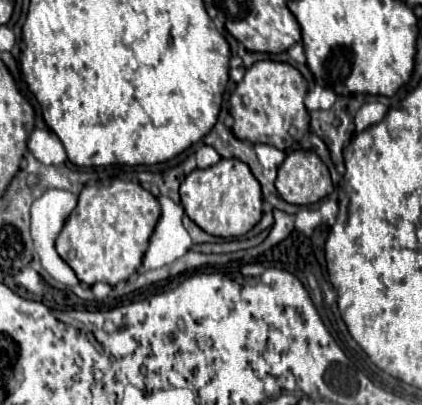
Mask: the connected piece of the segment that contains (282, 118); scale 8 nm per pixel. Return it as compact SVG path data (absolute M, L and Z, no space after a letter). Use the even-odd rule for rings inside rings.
M256 61L246 69L244 79L230 95L230 115L234 117L232 131L238 139L250 143L266 143L278 149L290 149L300 141L310 125L310 115L304 107L306 81L296 67L280 61Z

